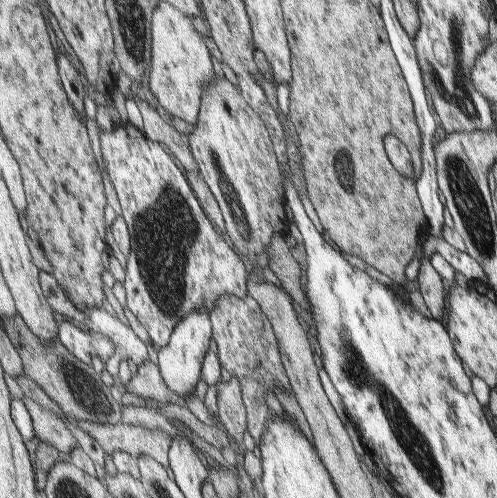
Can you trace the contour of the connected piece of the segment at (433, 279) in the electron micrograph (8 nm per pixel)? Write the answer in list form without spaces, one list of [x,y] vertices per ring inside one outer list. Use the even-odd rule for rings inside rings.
[[[419,256],[414,276],[427,310],[435,320],[441,320],[441,316],[443,316],[443,286],[439,274],[433,270],[430,260],[425,256]]]

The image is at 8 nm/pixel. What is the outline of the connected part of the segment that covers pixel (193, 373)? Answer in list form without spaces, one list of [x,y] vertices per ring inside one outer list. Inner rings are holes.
[[[197,310],[187,314],[179,326],[175,326],[171,342],[158,350],[158,360],[160,369],[167,382],[167,386],[185,400],[188,396],[194,395],[194,390],[197,382],[201,378],[201,366],[203,366],[203,357],[207,354],[213,339],[212,320],[205,310]]]

